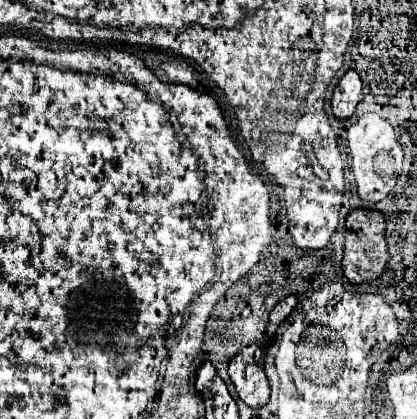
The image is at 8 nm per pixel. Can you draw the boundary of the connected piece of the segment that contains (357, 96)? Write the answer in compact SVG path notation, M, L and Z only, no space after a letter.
M349 69L345 71L345 75L341 77L339 85L333 91L333 115L337 119L347 119L355 113L357 105L363 101L363 91L361 91L361 79L357 75L357 71Z

